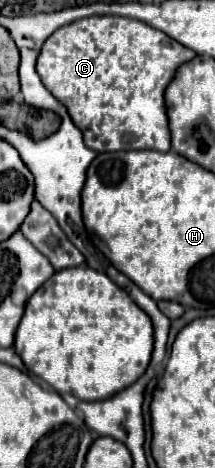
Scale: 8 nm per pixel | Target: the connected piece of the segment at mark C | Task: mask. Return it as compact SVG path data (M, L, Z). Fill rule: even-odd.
M90 16L58 28L36 60L42 84L60 100L94 152L170 150L164 90L174 72L196 52L164 32L124 16Z

